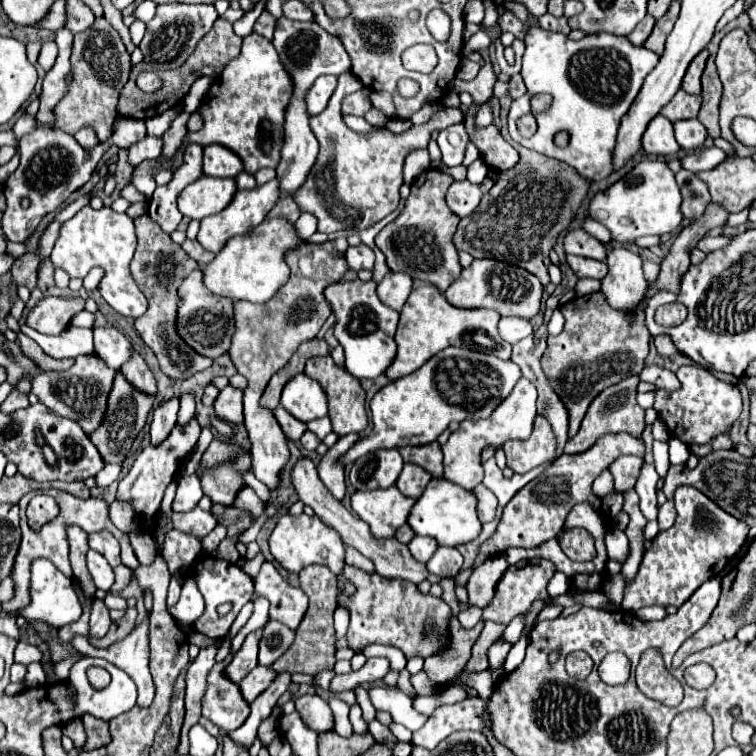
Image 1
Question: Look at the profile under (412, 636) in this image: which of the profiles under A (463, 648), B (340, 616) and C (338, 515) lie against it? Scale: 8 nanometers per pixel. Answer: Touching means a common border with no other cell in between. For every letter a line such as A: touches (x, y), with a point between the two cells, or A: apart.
A: touches (449, 640)
B: touches (348, 618)
C: touches (396, 578)

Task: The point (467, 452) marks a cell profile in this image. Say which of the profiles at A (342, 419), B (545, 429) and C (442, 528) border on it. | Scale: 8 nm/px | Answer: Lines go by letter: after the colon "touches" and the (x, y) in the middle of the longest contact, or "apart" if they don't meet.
A: apart
B: touches (527, 437)
C: touches (457, 484)

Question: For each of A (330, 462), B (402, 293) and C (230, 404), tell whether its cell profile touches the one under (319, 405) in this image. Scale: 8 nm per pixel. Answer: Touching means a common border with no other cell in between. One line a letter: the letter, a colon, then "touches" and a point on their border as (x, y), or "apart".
A: apart
B: apart
C: apart

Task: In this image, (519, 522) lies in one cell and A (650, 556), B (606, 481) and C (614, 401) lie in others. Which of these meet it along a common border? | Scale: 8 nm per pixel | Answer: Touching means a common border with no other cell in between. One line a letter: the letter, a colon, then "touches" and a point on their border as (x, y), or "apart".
A: apart
B: touches (594, 480)
C: touches (599, 437)

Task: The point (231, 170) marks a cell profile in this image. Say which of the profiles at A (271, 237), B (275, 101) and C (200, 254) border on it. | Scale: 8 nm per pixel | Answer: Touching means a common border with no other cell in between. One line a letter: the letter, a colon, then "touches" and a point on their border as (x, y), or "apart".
A: apart
B: touches (231, 150)
C: apart

